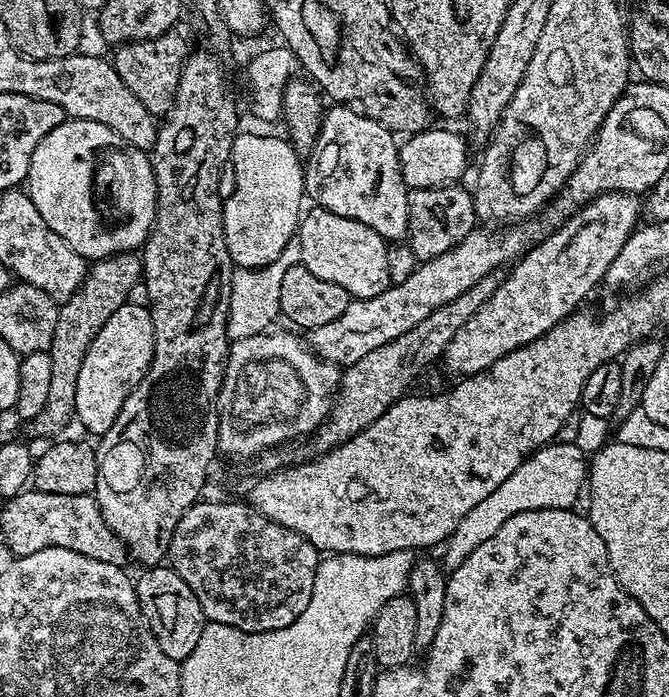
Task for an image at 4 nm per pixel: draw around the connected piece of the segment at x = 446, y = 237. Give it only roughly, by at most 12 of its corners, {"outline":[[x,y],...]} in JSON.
{"outline":[[463,185],[408,193],[408,243],[419,261],[475,231]]}

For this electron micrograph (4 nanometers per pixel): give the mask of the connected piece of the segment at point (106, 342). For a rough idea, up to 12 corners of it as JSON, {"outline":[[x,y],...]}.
{"outline":[[129,302],[90,342],[75,419],[93,437],[114,426],[148,373],[151,311]]}

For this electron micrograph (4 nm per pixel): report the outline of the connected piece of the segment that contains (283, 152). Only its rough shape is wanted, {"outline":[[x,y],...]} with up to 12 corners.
{"outline":[[237,133],[222,204],[235,267],[293,241],[306,196],[285,137]]}

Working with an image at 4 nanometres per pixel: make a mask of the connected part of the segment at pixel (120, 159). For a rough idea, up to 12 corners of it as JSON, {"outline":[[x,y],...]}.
{"outline":[[65,118],[26,191],[88,262],[143,249],[149,153]]}

